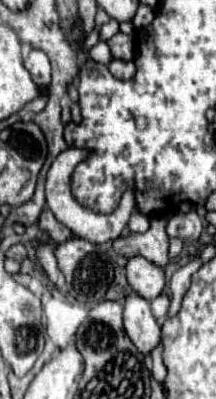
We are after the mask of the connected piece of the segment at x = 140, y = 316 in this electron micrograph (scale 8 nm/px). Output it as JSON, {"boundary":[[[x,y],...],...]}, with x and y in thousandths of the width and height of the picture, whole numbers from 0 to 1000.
{"boundary":[[[639,734],[593,739],[574,754],[574,825],[667,890],[694,890],[741,855],[741,815],[694,779],[694,759]]]}

